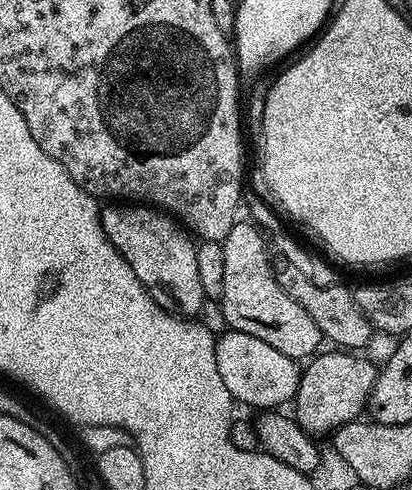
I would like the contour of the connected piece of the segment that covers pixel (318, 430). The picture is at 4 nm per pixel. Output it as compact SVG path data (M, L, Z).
M346 349L329 350L315 354L301 368L298 391L292 400L292 418L315 437L329 436L359 418L367 410L370 394L378 379L379 368L373 367L362 353L351 353Z

